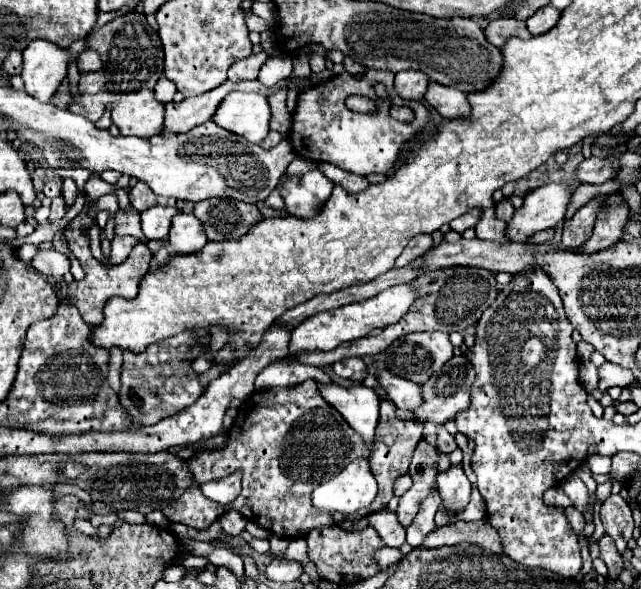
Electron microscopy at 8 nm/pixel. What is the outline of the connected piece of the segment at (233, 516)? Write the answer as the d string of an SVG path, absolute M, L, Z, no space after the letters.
M228 510L228 512L224 512L220 516L220 524L222 524L222 530L226 534L238 536L238 534L242 534L242 530L246 526L246 518L240 512L236 512L236 510Z

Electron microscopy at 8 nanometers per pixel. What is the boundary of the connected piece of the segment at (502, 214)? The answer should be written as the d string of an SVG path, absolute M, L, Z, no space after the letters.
M502 198L502 200L496 204L496 216L498 216L500 220L508 222L508 220L512 218L512 214L514 214L514 206L512 206L512 202L510 202L508 198Z

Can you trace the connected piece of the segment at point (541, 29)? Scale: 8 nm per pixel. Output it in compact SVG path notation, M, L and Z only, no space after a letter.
M544 6L526 20L526 26L532 32L532 36L538 36L552 30L558 20L560 20L560 10L556 10L554 6Z

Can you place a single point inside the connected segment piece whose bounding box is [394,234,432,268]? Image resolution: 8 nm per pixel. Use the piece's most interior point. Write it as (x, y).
(418, 244)

